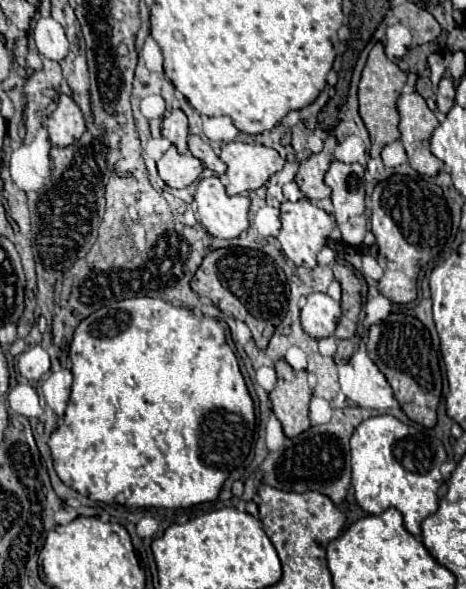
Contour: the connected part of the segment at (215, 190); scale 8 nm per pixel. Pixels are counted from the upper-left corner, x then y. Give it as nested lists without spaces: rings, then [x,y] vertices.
[[[208,177],[198,183],[194,203],[198,221],[218,239],[234,239],[248,229],[248,197],[228,197],[218,177]]]

